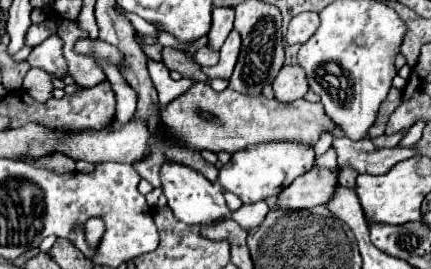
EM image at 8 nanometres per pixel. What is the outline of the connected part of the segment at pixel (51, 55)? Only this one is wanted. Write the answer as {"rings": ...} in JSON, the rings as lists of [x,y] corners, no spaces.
{"rings":[[[52,34],[38,48],[34,48],[30,52],[26,62],[32,68],[42,68],[42,70],[54,74],[56,78],[64,78],[68,74],[68,64],[66,64],[66,58],[62,56],[62,44],[64,42],[60,40],[60,36]]]}

